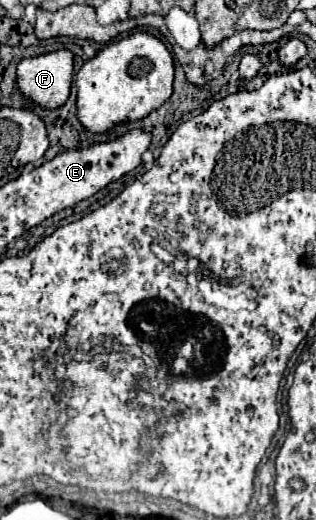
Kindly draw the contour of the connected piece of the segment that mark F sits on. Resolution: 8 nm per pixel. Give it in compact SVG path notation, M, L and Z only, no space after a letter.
M57 50L25 58L17 66L17 88L41 108L53 110L67 102L73 80L73 54Z

